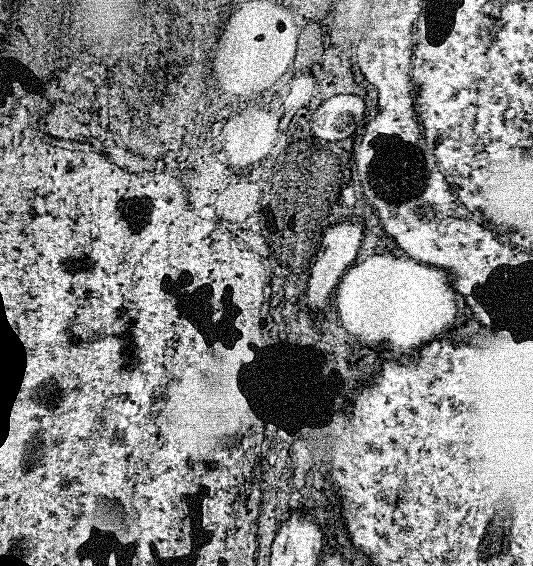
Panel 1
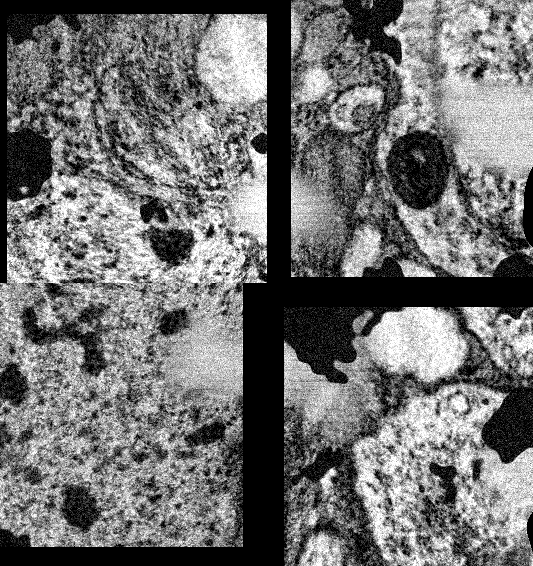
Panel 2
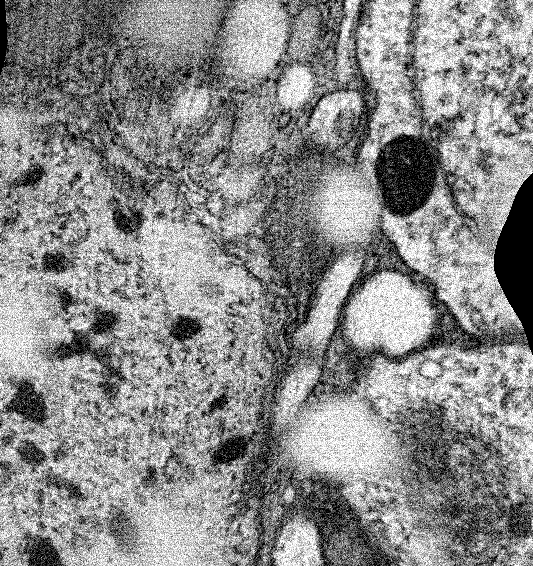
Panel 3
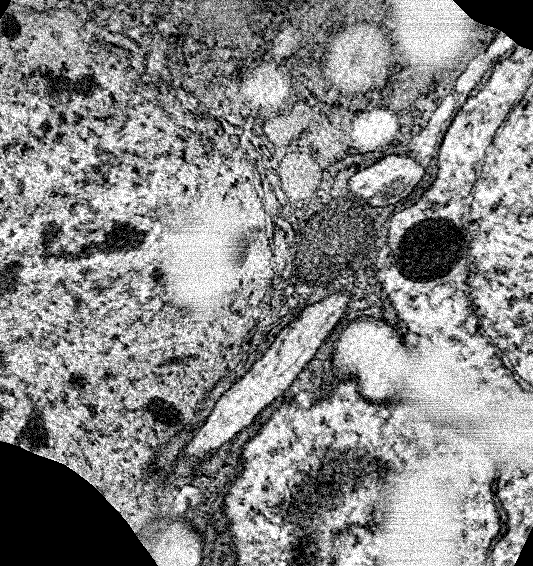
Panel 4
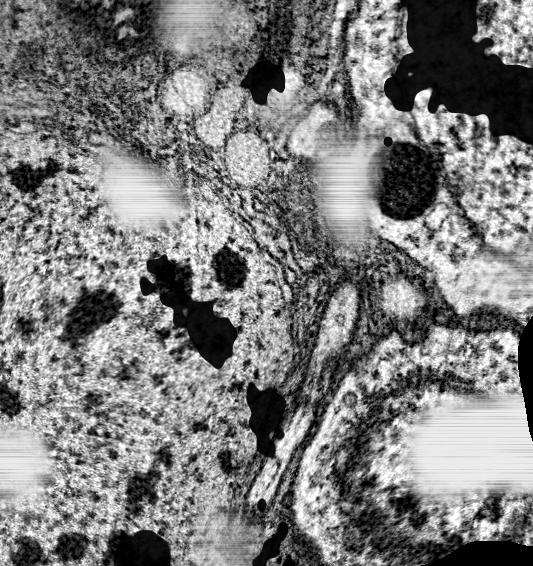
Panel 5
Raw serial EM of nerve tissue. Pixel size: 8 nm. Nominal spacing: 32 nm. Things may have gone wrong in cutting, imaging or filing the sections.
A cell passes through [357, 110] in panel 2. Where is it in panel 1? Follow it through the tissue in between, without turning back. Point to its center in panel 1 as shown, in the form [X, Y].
[337, 117]

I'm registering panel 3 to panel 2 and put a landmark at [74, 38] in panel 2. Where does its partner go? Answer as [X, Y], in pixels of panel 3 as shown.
[84, 24]

